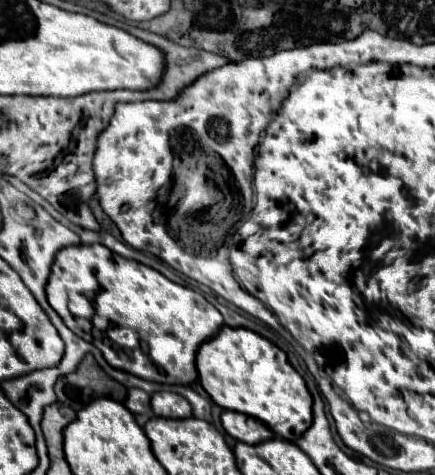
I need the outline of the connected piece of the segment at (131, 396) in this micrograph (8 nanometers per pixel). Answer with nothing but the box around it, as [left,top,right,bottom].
[125,388,151,414]

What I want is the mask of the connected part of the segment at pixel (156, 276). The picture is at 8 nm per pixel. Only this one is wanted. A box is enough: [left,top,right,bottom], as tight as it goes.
[47,244,223,384]

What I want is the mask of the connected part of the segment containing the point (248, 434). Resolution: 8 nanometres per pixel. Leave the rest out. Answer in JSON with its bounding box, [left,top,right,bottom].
[221,410,273,442]

